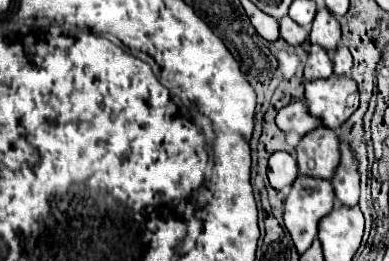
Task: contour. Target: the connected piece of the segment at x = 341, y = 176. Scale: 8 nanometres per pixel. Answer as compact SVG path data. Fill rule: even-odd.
M355 162L347 168L343 168L343 164L337 168L333 180L333 190L337 196L337 202L341 206L357 206L359 204L359 174L357 174L357 166Z

